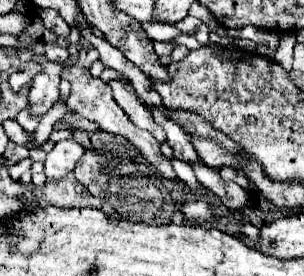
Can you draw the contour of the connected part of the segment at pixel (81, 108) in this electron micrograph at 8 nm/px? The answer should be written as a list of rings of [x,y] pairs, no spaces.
[[[80,57],[80,61],[78,61],[72,69],[66,69],[66,71],[62,73],[62,79],[68,79],[70,85],[72,85],[72,91],[70,91],[68,101],[66,101],[68,109],[76,111],[78,115],[86,117],[88,121],[98,123],[102,131],[108,131],[108,133],[114,133],[114,135],[122,135],[124,139],[128,139],[128,141],[130,141],[130,143],[132,143],[132,145],[134,145],[134,147],[146,157],[148,163],[152,163],[152,165],[158,169],[158,173],[160,173],[162,177],[166,177],[166,179],[176,179],[170,161],[160,153],[160,149],[158,149],[158,141],[152,137],[152,133],[150,133],[150,131],[142,131],[142,129],[138,129],[138,127],[130,121],[130,117],[124,113],[124,109],[114,101],[114,97],[112,97],[112,89],[110,89],[108,83],[104,83],[102,79],[94,79],[94,77],[90,77],[90,73],[84,69],[84,57]]]

